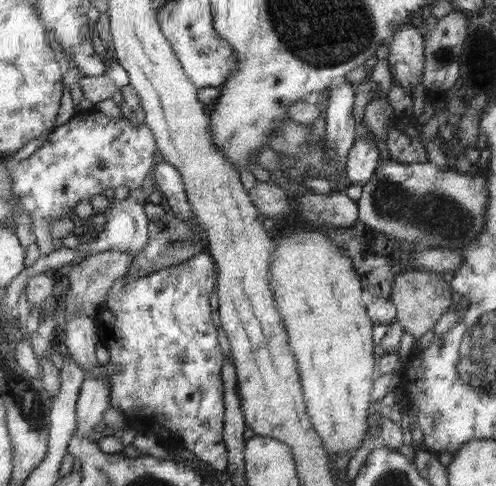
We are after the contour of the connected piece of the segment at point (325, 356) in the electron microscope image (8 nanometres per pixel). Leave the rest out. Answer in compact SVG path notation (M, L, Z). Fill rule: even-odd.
M320 227L308 230L308 228L292 228L290 232L286 232L275 245L275 251L272 252L272 262L270 264L271 285L277 301L277 308L282 314L283 320L290 334L290 344L296 351L296 360L299 361L300 377L303 378L304 396L307 400L307 413L311 416L312 424L315 425L316 432L323 437L324 444L328 452L332 454L344 453L346 450L349 454L354 455L356 450L360 448L362 438L368 428L366 424L366 416L368 416L368 402L370 402L370 390L372 390L372 374L374 374L374 356L372 356L372 319L366 314L364 302L362 302L362 282L352 266L352 260L346 256L346 248L342 250L330 240L330 236L324 234L324 230Z

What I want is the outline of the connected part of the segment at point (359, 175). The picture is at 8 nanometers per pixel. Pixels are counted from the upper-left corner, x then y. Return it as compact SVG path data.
M357 138L348 151L345 171L352 185L362 187L373 183L378 168L378 144L370 138Z

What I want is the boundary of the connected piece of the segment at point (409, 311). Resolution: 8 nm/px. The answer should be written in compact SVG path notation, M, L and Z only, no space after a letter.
M417 270L403 272L392 282L390 301L397 309L395 322L400 322L400 326L408 334L412 334L415 338L421 337L434 328L437 320L440 320L452 306L453 291L448 275Z

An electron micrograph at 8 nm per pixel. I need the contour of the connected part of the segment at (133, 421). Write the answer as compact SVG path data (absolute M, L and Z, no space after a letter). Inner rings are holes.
M202 252L194 256L190 261L184 262L168 268L162 268L157 272L136 278L134 281L127 281L127 276L120 278L114 286L110 287L106 301L103 307L95 316L98 326L99 341L104 344L110 354L108 364L105 365L104 371L107 378L111 381L112 387L112 406L121 410L125 416L128 427L137 432L144 434L158 432L166 432L166 436L158 436L158 438L175 438L183 447L186 447L200 458L208 463L212 469L226 470L230 457L228 456L227 445L222 440L222 420L226 420L226 400L222 400L222 378L220 376L220 368L223 368L224 356L222 356L222 348L218 344L218 336L216 336L216 328L212 328L212 308L208 304L210 292L212 292L212 258L208 252Z

